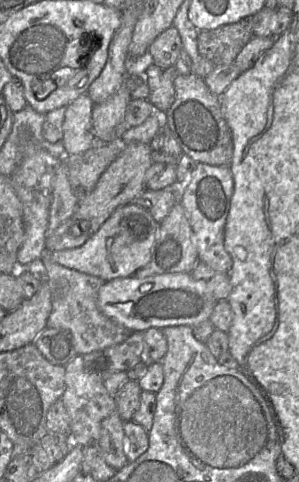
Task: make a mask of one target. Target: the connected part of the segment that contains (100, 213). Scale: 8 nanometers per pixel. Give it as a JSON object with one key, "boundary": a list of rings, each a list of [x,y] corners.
{"boundary":[[[131,142],[121,145],[119,155],[101,175],[94,189],[77,203],[72,217],[80,221],[80,229],[88,231],[91,236],[116,208],[132,203],[145,190],[145,174],[152,164],[150,144]]]}

